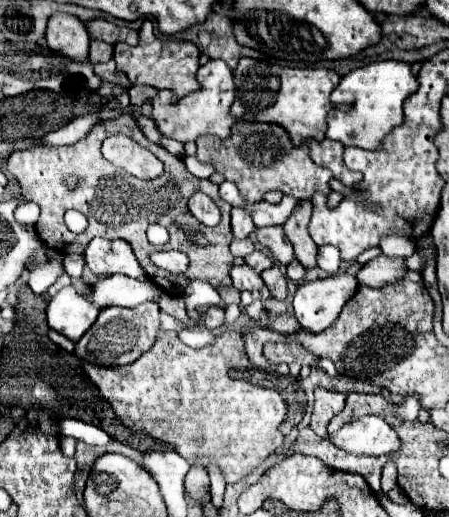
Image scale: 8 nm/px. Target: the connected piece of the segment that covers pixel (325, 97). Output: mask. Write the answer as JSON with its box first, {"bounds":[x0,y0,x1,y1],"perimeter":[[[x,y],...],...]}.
{"bounds":[232,57,340,145],"perimeter":[[[242,57],[236,75],[236,101],[232,105],[232,115],[246,121],[268,121],[282,125],[294,145],[304,143],[304,139],[322,141],[326,137],[326,115],[332,107],[330,93],[338,85],[340,75],[330,69],[288,69],[258,65],[256,59]]]}

